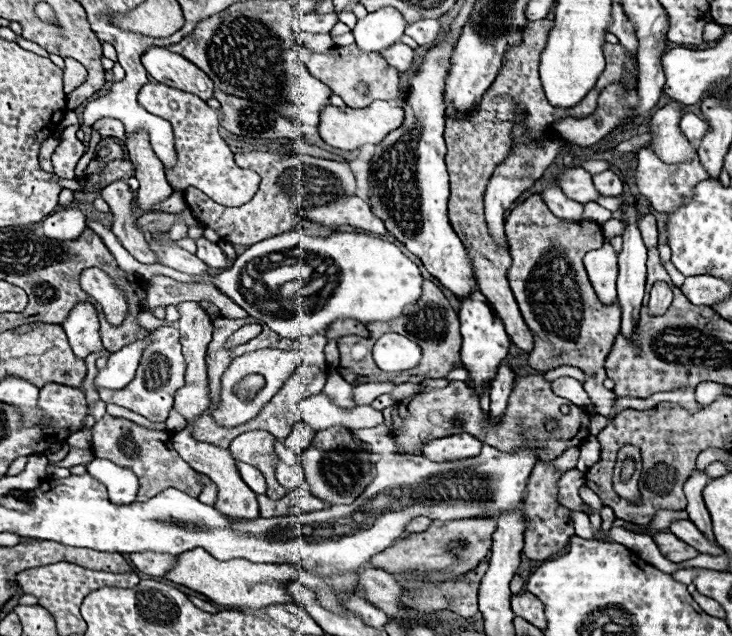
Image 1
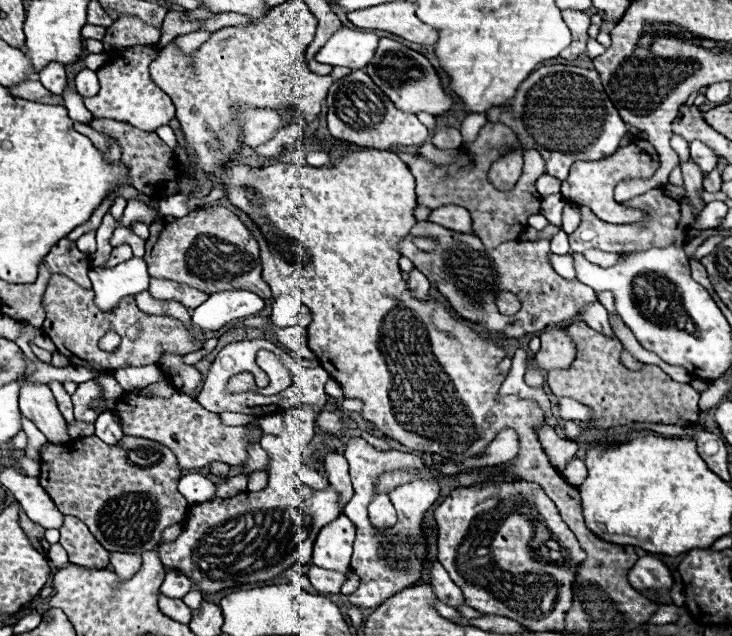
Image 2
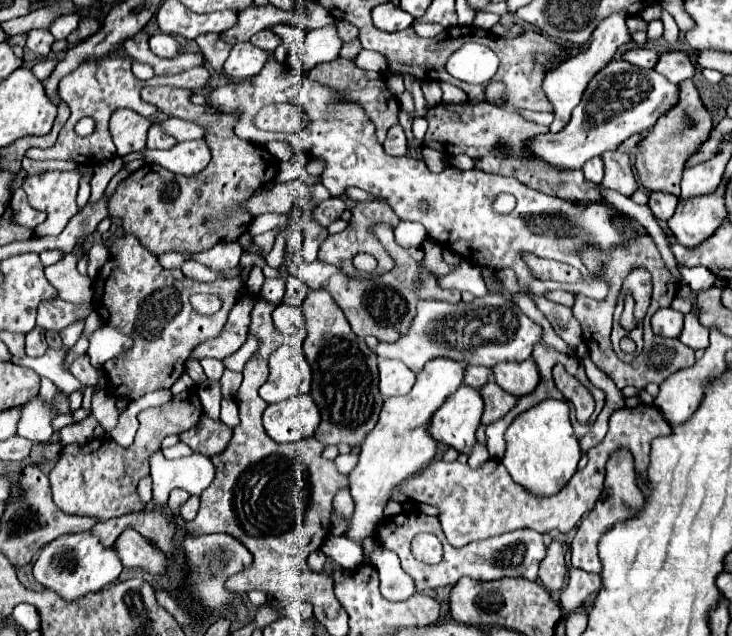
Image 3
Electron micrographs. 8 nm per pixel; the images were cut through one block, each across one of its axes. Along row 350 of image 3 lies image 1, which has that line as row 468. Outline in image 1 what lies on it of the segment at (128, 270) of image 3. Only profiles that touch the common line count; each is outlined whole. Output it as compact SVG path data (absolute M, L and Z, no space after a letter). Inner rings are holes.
M104 414L102 420L98 420L92 426L92 450L96 458L112 460L114 464L120 464L122 468L132 468L136 472L140 488L136 494L138 502L146 502L160 494L164 488L180 488L182 492L188 492L190 496L200 494L200 476L196 470L192 470L178 454L172 450L170 444L172 434L170 432L156 432L142 428L126 418L114 418L110 414Z

